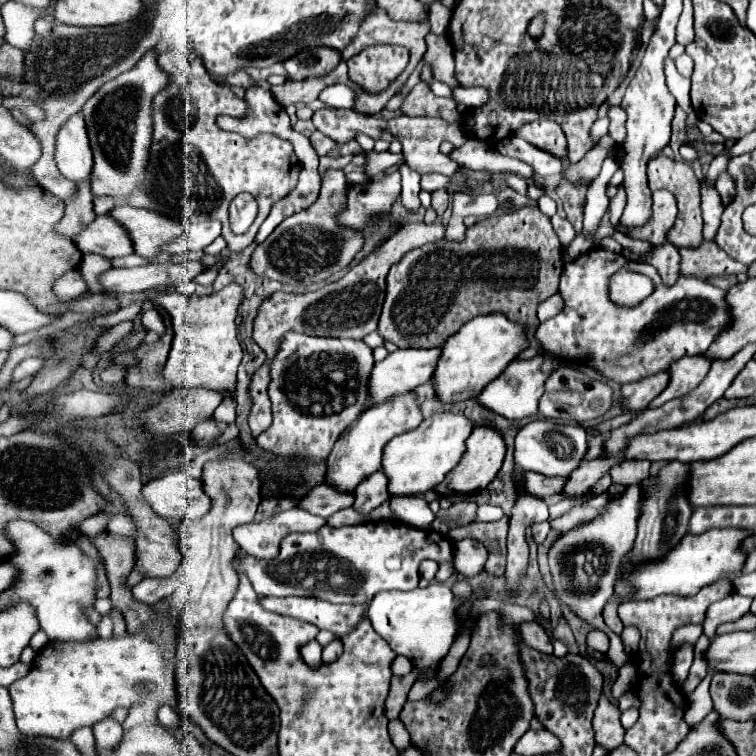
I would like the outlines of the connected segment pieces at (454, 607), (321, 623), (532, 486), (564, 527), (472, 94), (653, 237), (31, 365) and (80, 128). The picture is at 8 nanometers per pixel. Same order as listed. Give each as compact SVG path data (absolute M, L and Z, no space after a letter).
M432 582L428 588L416 588L410 592L380 592L370 602L368 616L374 630L390 644L396 654L402 654L412 660L412 666L418 670L418 678L436 676L442 658L448 654L452 642L462 632L462 626L468 622L470 630L476 630L478 616L472 610L476 600L488 596L486 588L478 588L470 598L462 600L450 590L448 584Z
M292 596L292 598L264 598L262 606L270 612L276 614L286 614L310 624L316 624L320 630L330 630L334 632L338 638L342 638L344 634L348 634L348 630L354 630L364 614L364 606L356 604L356 606L336 606L332 602L320 600L320 598L312 598L312 596Z
M524 472L524 492L536 498L554 496L560 492L560 486L564 486L568 478L548 478L544 474L536 472Z
M574 507L568 514L551 521L552 529L564 533L577 526L580 522L591 521L600 512L594 508Z
M458 86L454 90L454 96L456 100L460 100L462 104L466 104L470 110L476 110L476 108L482 108L488 104L490 96L488 96L488 90L486 88L480 88L480 86L472 86L472 88L462 88Z
M656 190L652 194L652 216L640 228L640 238L650 244L666 242L666 234L672 228L676 214L678 214L678 208L676 208L674 196L668 190Z
M26 358L26 360L22 360L22 362L16 366L16 370L14 370L14 380L22 380L22 378L26 378L26 376L30 376L30 374L36 374L42 366L44 366L44 360L42 360L42 358Z
M74 114L56 136L56 164L64 178L80 184L92 172L92 150L82 114Z

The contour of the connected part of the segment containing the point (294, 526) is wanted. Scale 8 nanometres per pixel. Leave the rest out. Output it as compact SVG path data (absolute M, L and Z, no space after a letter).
M292 508L266 520L254 520L234 530L234 540L246 554L258 558L276 558L280 538L290 532L316 532L326 526L326 520L306 512L304 508Z

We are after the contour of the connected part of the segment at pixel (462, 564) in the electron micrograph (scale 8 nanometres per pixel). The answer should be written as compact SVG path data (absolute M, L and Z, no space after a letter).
M472 538L454 542L454 566L464 578L476 576L484 568L486 558L488 558L488 552L482 542Z

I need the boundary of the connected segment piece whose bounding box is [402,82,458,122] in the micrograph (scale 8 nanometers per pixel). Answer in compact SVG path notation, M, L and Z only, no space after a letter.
M418 82L414 86L414 90L406 96L402 110L408 116L440 116L448 122L458 120L456 104L452 100L434 96L426 82Z

